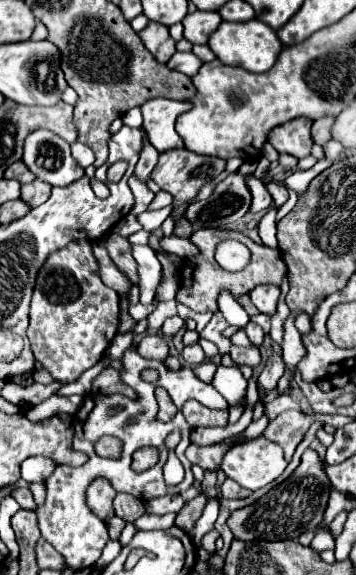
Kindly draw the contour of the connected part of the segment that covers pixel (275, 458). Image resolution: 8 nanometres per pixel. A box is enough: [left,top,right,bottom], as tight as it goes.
[221,436,287,490]

